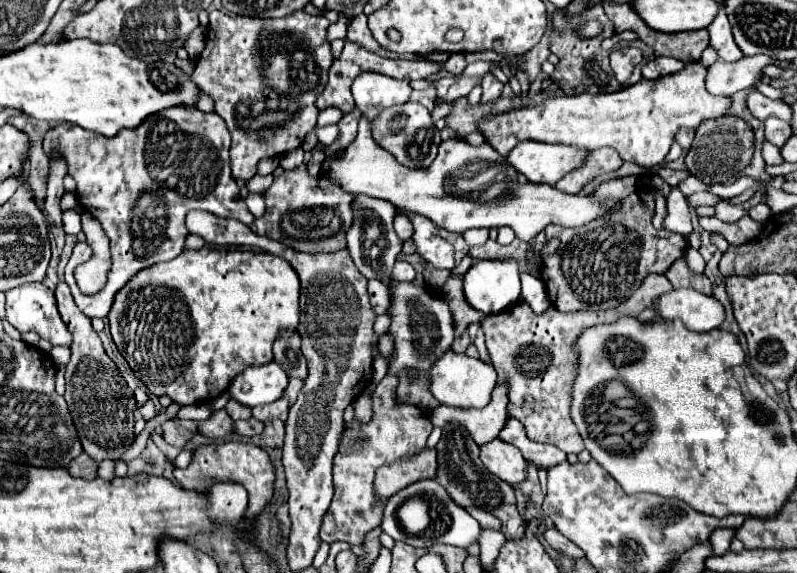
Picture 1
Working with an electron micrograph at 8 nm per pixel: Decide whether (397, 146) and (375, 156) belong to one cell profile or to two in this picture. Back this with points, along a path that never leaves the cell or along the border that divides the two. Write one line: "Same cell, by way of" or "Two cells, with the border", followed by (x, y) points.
Two cells, with the border (370, 122), (374, 142), (380, 148), (389, 152), (389, 155), (392, 155), (398, 164), (411, 169), (429, 168), (429, 165), (432, 165), (435, 159)

